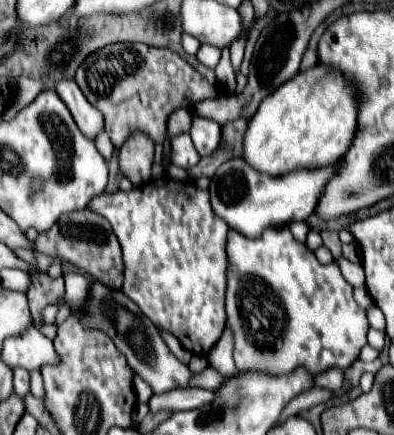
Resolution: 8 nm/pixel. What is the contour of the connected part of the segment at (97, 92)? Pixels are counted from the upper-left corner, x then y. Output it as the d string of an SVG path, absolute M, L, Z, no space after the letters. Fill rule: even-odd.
M114 43L82 61L76 83L84 97L104 115L104 129L114 147L120 147L132 131L144 131L154 143L166 141L166 121L174 109L192 107L198 101L218 95L194 67L178 53L138 43Z

